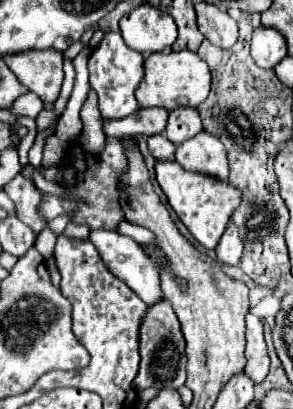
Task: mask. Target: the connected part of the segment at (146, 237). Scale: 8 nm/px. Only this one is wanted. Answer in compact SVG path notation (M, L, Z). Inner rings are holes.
M126 220L120 223L117 231L122 235L131 237L141 245L151 243L155 239L154 233L150 230L138 225L133 225Z

